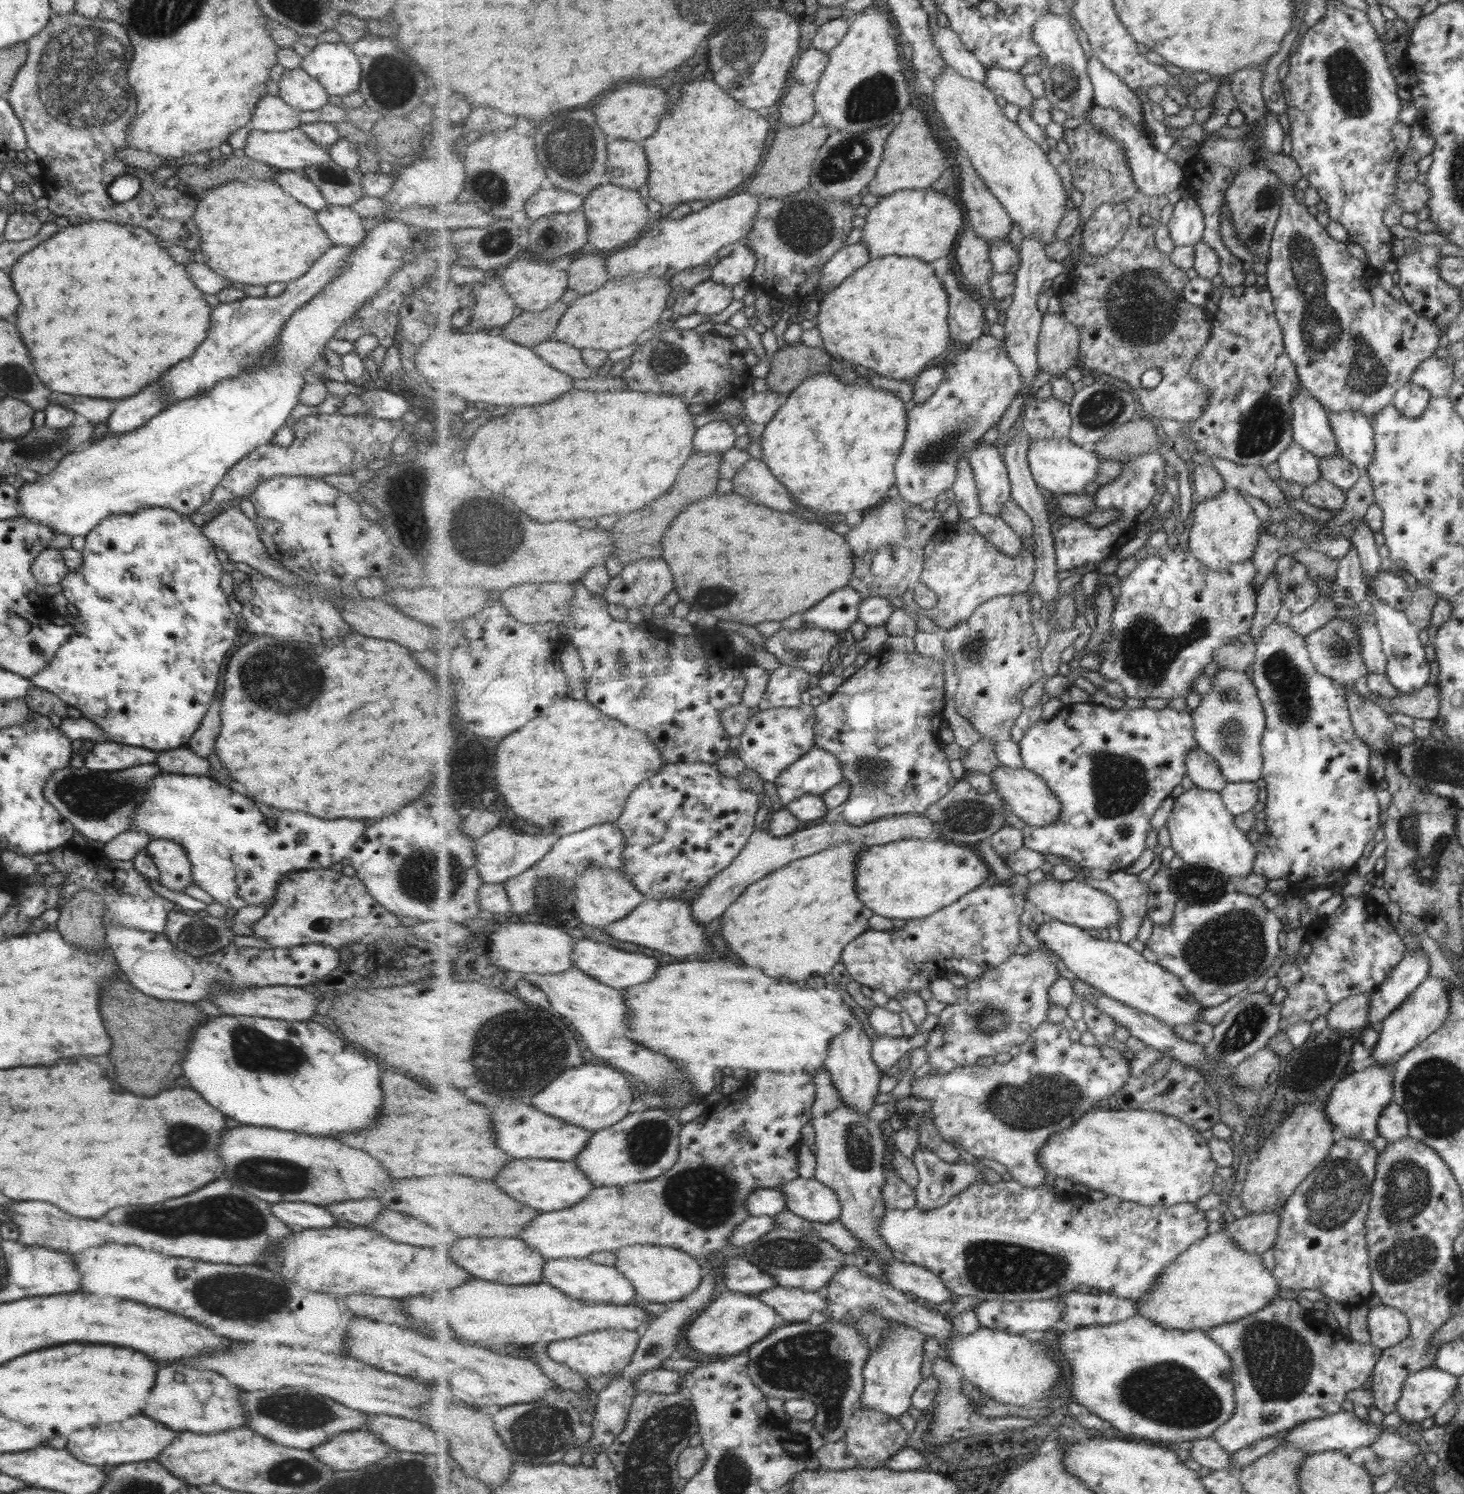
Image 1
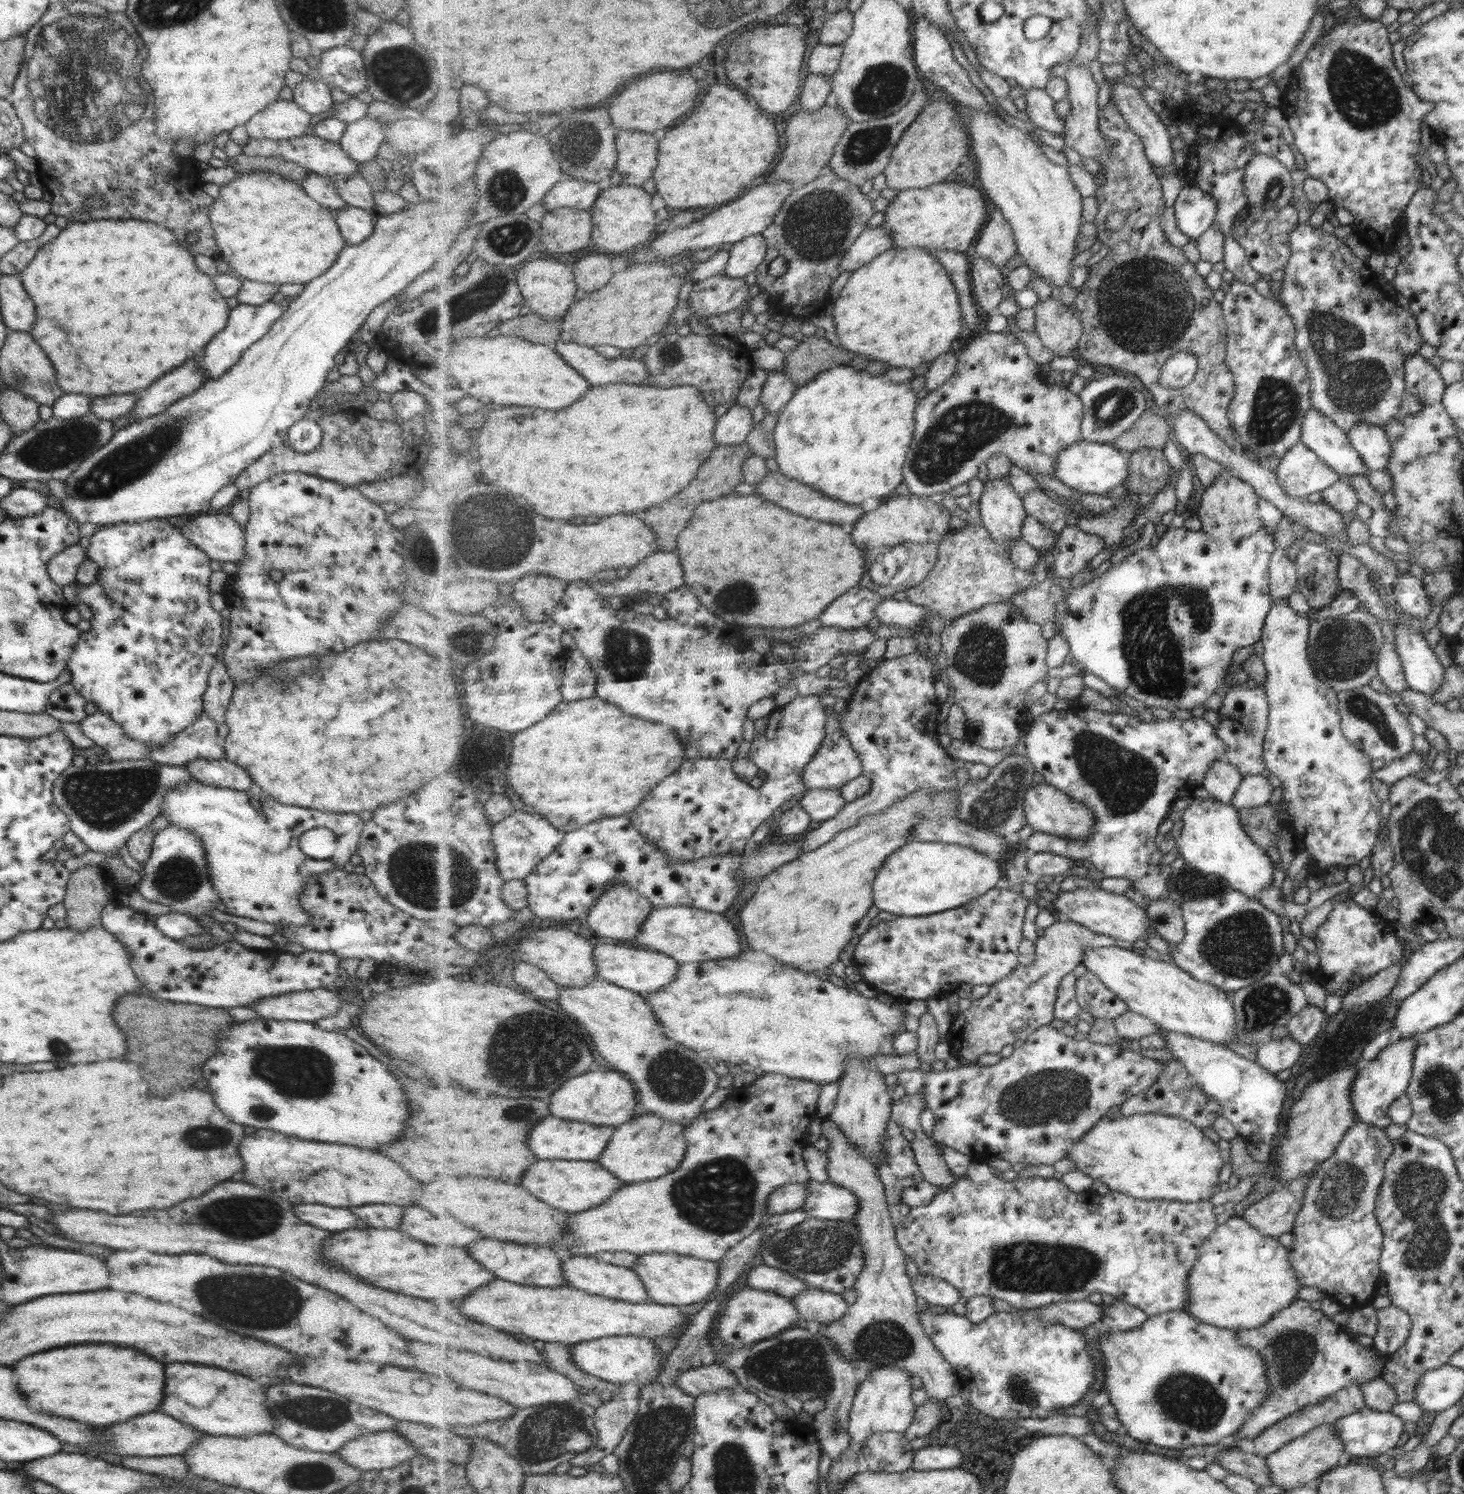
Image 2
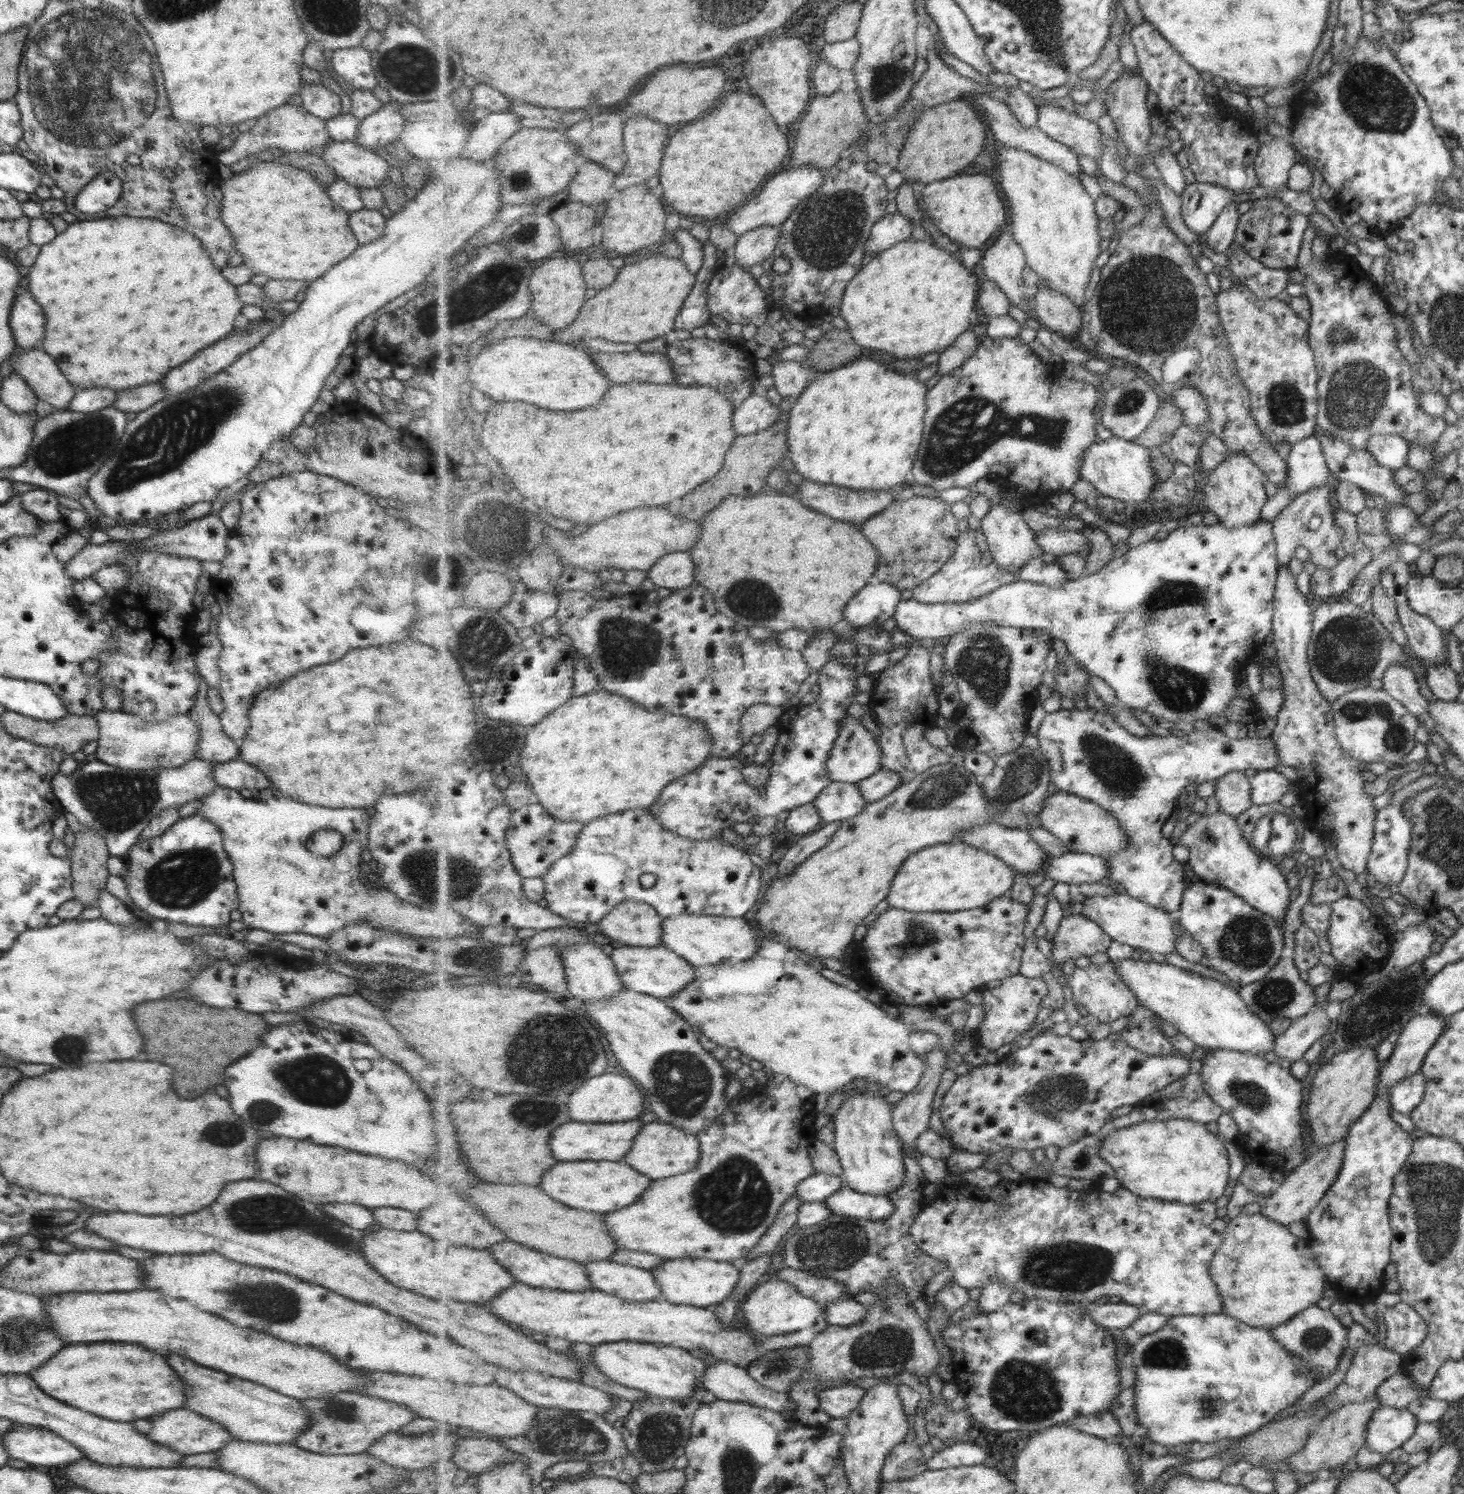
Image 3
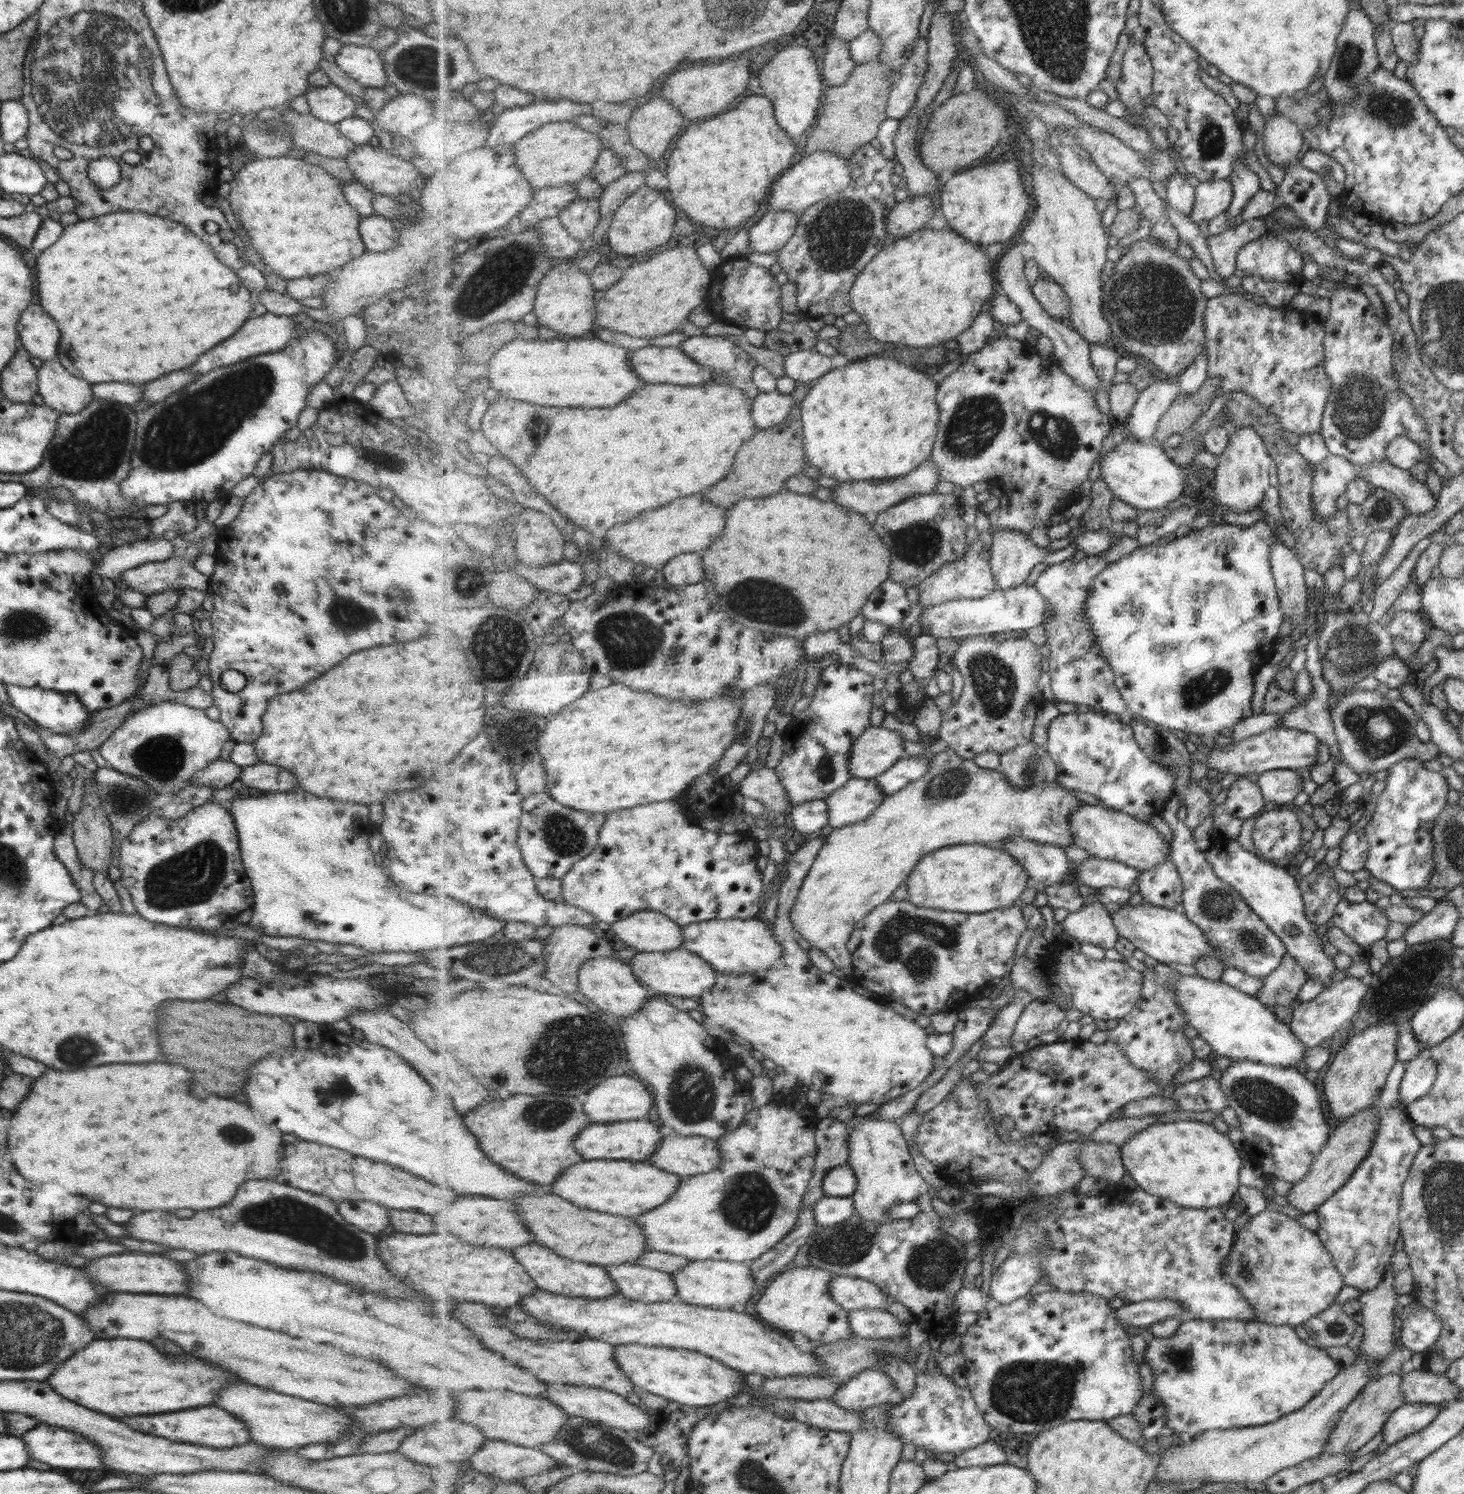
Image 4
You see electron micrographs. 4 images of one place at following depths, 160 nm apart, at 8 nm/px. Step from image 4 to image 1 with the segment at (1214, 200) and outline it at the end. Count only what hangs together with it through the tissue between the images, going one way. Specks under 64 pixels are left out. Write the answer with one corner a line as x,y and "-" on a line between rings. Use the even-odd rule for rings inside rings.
1194,196
1181,197
1174,205
1168,222
1176,246
1192,246
1203,241
1206,229
1205,215

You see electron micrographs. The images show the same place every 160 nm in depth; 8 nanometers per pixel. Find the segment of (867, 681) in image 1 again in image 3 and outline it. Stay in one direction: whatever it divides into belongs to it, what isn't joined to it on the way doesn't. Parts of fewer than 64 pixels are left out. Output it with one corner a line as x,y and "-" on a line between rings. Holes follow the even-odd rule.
917,641
909,644
909,651
903,660
887,666
880,673
867,704
874,712
873,720
880,727
878,741
883,751
882,768
898,772
903,783
911,782
937,764
951,762
947,752
933,746
925,738
925,732
939,726
942,720
939,693
935,691
931,678
931,655
930,649
921,647
-
841,821
826,823
820,830
804,835
793,844
778,864
778,878
789,878
799,866
803,866
803,862
807,862
812,857
812,854
825,849
841,829
841,825

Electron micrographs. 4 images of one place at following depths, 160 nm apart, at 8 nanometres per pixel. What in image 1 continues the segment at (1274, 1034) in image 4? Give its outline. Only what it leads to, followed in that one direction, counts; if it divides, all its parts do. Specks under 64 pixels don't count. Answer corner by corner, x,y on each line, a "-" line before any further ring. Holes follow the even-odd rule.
1052,919
1040,920
1035,936
1040,938
1043,946
1052,950
1071,973
1078,979
1089,983
1111,998
1124,1002
1127,1006
1153,1015
1171,1026
1195,1024
1201,1010
1207,1008
1188,991
1175,973
1158,963
1148,962
1140,952
1133,950
1122,940
1112,942
1095,938
1086,929

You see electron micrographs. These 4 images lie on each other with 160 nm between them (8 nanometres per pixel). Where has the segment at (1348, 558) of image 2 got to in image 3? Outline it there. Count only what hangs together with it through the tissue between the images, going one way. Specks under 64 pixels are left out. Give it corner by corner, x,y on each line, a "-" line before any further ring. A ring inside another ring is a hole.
1381,585
1372,586
1370,612
1381,623
1381,626
1387,630
1391,640
1400,647
1405,646
1407,639
1405,639
1405,632
1402,632
1398,618
1396,617
1395,603
1382,592

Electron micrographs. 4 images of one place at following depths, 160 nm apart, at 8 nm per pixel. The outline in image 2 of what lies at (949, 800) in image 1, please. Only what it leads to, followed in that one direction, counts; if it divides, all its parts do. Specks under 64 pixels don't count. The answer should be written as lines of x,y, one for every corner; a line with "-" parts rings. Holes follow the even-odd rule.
1013,754
1005,757
1001,764
992,767
992,771
983,780
969,779
958,789
958,811
956,816
959,820
983,829
1007,836
1018,833
1023,826
1027,826
1027,817
1024,809
1024,796
1029,787
1035,786
1037,774
1035,765
1026,754
1019,756

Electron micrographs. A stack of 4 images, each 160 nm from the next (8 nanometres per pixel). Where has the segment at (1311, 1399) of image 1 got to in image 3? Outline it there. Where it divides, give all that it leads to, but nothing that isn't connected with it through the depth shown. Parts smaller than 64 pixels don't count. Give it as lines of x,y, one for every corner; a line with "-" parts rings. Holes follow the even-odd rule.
1316,1304
1305,1307
1305,1310
1297,1312
1287,1322
1270,1328
1269,1334
1273,1334
1273,1339
1277,1340
1287,1353
1299,1357
1306,1368
1319,1377
1319,1381
1335,1372
1340,1357
1348,1346
1345,1327
1333,1318
1329,1310
1321,1310

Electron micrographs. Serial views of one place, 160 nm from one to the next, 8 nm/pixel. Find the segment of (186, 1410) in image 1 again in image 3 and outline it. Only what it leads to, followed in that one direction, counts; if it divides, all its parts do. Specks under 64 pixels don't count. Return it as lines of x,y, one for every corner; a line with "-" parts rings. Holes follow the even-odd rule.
175,1354
167,1358
167,1364
189,1388
189,1396
185,1396
183,1408
221,1425
233,1439
257,1444
289,1444
308,1425
305,1409
297,1399
286,1397
277,1391
265,1390
265,1386
253,1382
207,1370
195,1362
189,1362
187,1358
177,1358

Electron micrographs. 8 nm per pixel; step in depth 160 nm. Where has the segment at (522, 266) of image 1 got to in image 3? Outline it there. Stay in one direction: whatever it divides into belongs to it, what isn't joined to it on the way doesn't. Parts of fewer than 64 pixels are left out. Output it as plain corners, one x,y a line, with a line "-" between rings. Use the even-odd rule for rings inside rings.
562,254
537,262
530,280
530,291
533,295
532,310
534,315
554,330
567,328
581,312
585,304
585,294
589,287
584,279
582,260
571,260
573,255

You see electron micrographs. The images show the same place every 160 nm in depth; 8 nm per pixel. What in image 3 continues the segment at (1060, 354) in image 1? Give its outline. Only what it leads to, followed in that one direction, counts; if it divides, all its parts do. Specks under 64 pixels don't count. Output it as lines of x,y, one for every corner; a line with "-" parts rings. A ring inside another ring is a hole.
1049,286
1036,294
1034,312
1035,318
1059,337
1078,333
1083,325
1081,308
1068,295

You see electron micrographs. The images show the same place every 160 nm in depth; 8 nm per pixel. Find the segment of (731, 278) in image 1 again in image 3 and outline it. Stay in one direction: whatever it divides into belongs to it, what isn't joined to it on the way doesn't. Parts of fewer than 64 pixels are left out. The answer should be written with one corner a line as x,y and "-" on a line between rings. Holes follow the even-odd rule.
780,225
761,226
742,234
735,244
736,263
745,269
755,264
763,265
775,252
781,233

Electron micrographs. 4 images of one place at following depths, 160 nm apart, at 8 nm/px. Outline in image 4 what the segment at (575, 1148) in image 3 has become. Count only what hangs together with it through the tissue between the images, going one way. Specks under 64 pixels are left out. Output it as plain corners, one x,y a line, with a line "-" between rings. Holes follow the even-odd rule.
647,1119
627,1122
591,1123
580,1135
577,1135
574,1145
582,1158
591,1160
618,1161
649,1161
650,1156
657,1150
661,1139
665,1136
663,1126
656,1126

